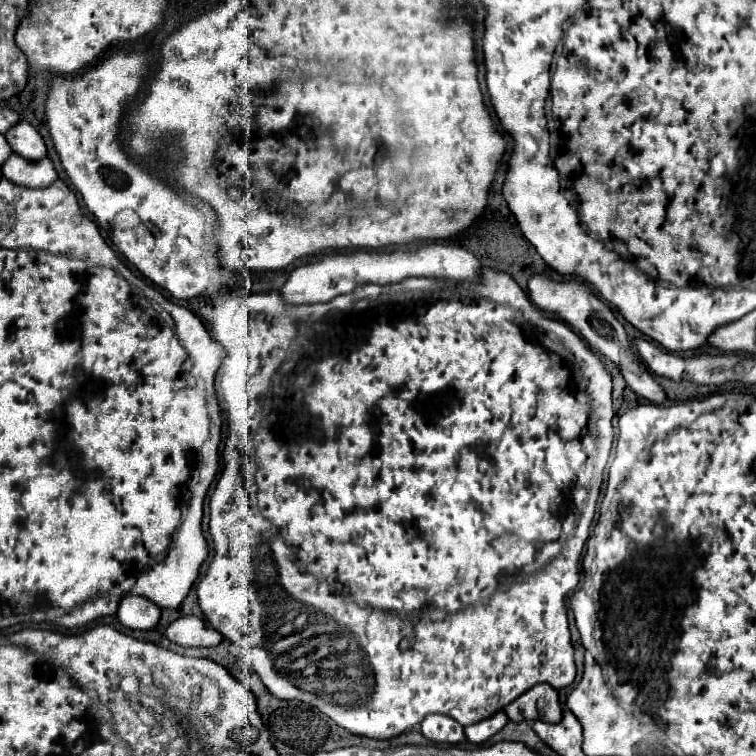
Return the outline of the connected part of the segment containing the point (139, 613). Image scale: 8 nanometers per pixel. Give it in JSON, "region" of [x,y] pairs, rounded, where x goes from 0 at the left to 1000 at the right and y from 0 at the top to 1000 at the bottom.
{"region":[[[165,788],[155,807],[155,817],[165,831],[200,833],[210,823],[213,807],[189,788]]]}

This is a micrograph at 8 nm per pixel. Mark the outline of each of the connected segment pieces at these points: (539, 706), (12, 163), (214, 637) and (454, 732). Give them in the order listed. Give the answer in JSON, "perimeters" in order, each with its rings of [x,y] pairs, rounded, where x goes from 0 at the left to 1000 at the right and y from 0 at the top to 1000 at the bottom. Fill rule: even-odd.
{"perimeters":[[[[726,905],[705,907],[702,913],[692,915],[689,923],[681,923],[676,931],[671,931],[665,939],[679,955],[705,955],[705,952],[739,955],[745,947],[739,918]]],[[[17,201],[12,206],[12,212],[7,212],[1,225],[9,238],[28,243],[28,246],[38,246],[38,249],[60,249],[70,238],[75,238],[75,228],[73,228],[70,214],[65,209],[49,212],[49,214],[44,214],[44,212],[36,214],[30,206],[25,209]]],[[[242,815],[224,825],[221,844],[245,857],[250,854],[287,854],[295,841],[274,823],[261,815]]],[[[567,944],[557,955],[557,968],[565,979],[581,984],[604,984],[615,979],[612,960],[604,958],[604,952],[586,944]]]]}

